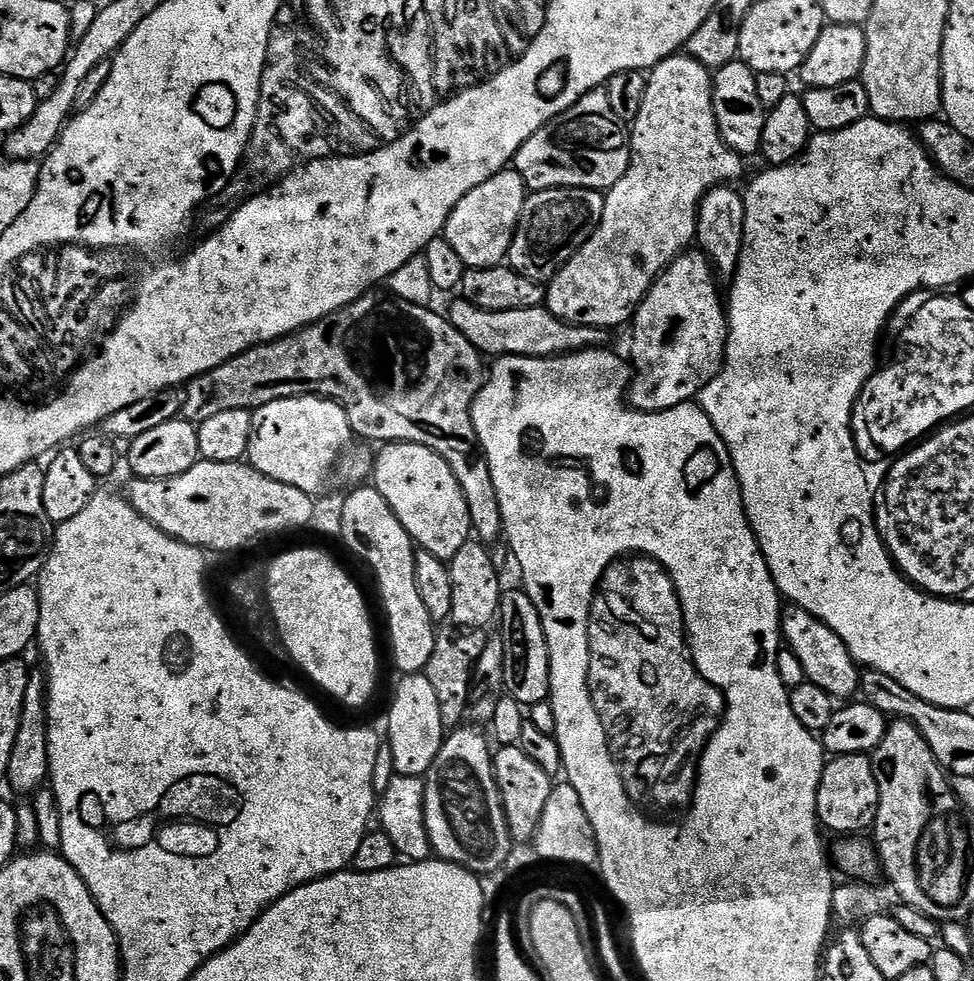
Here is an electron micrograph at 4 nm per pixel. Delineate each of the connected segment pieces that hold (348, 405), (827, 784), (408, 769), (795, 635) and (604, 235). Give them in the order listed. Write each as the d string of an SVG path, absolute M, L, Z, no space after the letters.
M365 294L352 304L347 304L345 308L339 308L336 312L331 312L329 316L323 316L318 322L308 324L298 332L291 332L289 336L284 336L280 340L271 340L268 344L259 344L256 348L246 350L238 354L234 359L227 360L222 366L210 370L206 374L196 376L189 380L182 388L182 416L191 422L199 425L206 422L206 418L214 418L214 414L222 414L222 410L242 410L247 408L255 410L264 404L269 404L282 398L291 396L323 396L326 400L332 400L335 404L341 404L346 410L348 421L353 433L357 437L365 436L368 440L380 440L379 442L395 442L397 444L421 444L430 450L438 453L442 459L454 470L454 478L462 486L462 494L466 498L466 508L470 510L470 522L475 539L485 545L492 546L504 535L504 523L502 522L502 506L498 506L498 490L494 490L494 478L490 478L490 466L484 451L478 447L474 422L472 421L472 404L476 401L476 396L480 392L480 387L484 385L486 379L485 357L472 343L458 331L454 325L448 321L447 315L431 312L431 307L423 304L411 304L405 300L397 300L391 295L376 296L377 294Z
M850 754L832 756L824 765L824 773L818 786L816 817L825 829L840 834L864 834L876 822L878 814L878 778L872 765L871 755Z
M404 674L399 677L400 685L392 696L392 709L388 712L388 736L386 732L386 746L394 754L394 766L396 775L412 775L427 777L430 769L434 766L434 758L444 745L446 729L442 722L442 713L438 707L438 698L434 686L426 674Z
M788 606L782 612L782 636L787 647L792 648L794 654L798 654L807 683L822 686L822 690L826 690L833 698L852 698L859 693L861 669L842 638L838 638L838 634L834 634L830 626L826 626L806 610Z
M677 54L675 56L667 56L665 60L657 64L655 68L647 73L646 83L644 86L644 97L640 103L638 114L630 124L630 143L632 145L632 161L626 170L626 174L622 174L622 178L618 178L618 182L610 189L607 189L604 198L604 209L602 210L602 222L598 226L598 230L594 230L594 234L586 241L581 248L574 254L574 258L570 258L570 262L566 262L566 266L562 266L562 270L558 270L558 274L553 280L547 281L546 284L546 306L555 316L562 318L567 324L581 324L587 328L603 328L611 330L619 324L627 325L632 317L636 315L636 307L644 300L644 295L650 290L650 286L661 272L676 259L677 256L689 251L693 247L694 241L697 239L696 223L699 222L700 203L702 198L711 188L719 188L721 186L731 185L732 180L736 180L744 172L745 157L739 156L738 153L725 140L718 130L718 122L714 114L714 102L712 101L712 81L713 73L706 66L702 66L702 62L698 62L693 56L687 54Z

